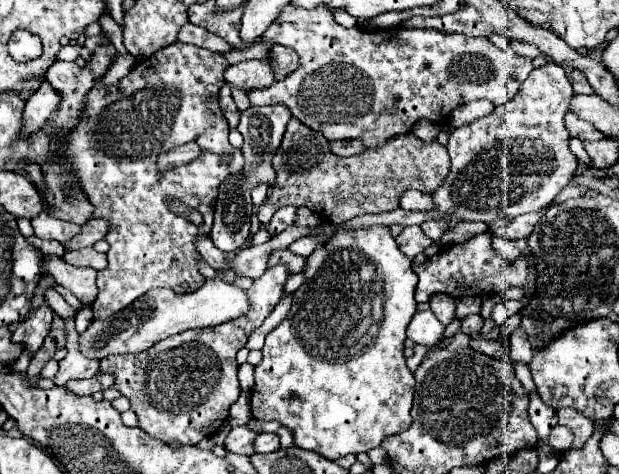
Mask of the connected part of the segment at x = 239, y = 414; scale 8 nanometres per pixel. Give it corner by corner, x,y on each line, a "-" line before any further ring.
242,392
237,401
231,406
228,423
233,428
247,424
252,418
250,393

